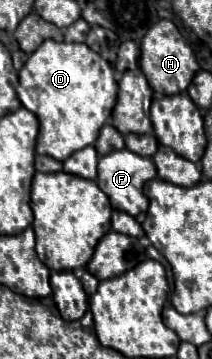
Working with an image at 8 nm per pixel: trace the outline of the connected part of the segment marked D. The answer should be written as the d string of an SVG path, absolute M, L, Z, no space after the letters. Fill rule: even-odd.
M53 39L43 41L39 49L31 53L27 63L19 71L18 77L17 96L22 106L34 113L39 121L37 153L49 155L57 161L65 161L71 153L95 143L101 127L111 117L119 91L113 67L99 53L91 51L85 43L65 43L65 41L59 43Z

